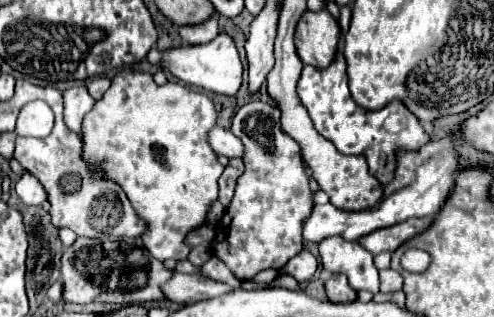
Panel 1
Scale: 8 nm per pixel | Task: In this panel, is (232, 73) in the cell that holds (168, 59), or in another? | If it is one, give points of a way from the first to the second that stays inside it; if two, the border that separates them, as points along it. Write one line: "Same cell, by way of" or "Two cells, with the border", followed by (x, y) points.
Same cell, by way of (203, 55)

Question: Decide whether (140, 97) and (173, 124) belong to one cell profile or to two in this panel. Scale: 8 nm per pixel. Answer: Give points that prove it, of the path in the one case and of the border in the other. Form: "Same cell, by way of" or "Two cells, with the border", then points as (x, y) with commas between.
Same cell, by way of (153, 118)

